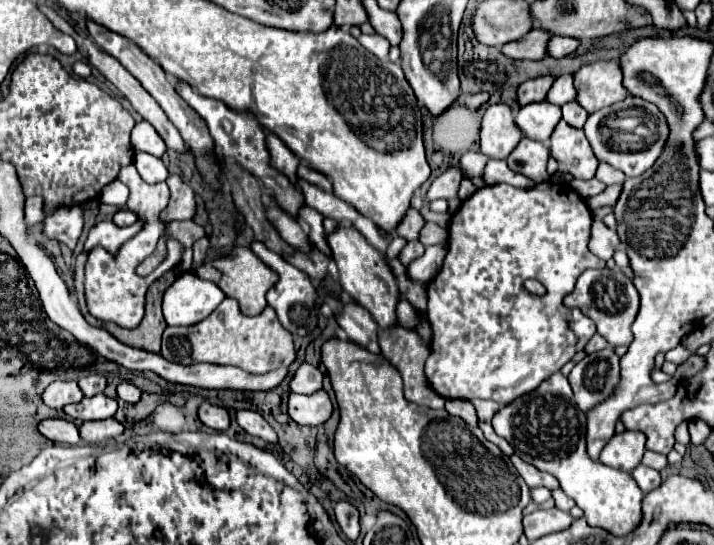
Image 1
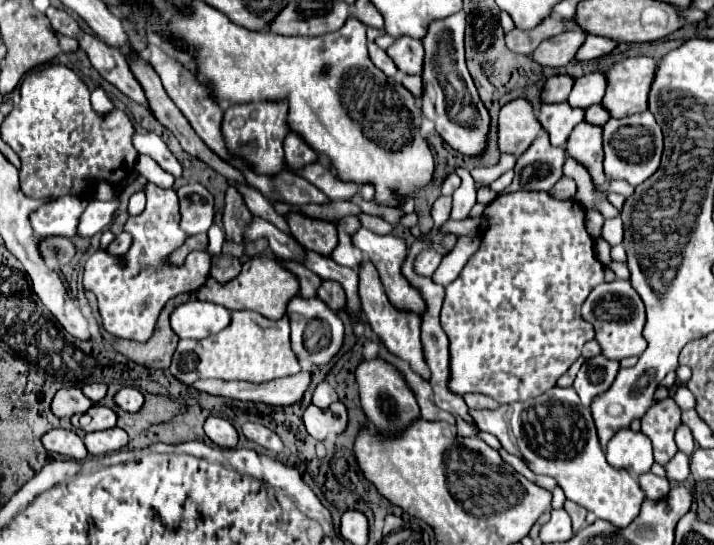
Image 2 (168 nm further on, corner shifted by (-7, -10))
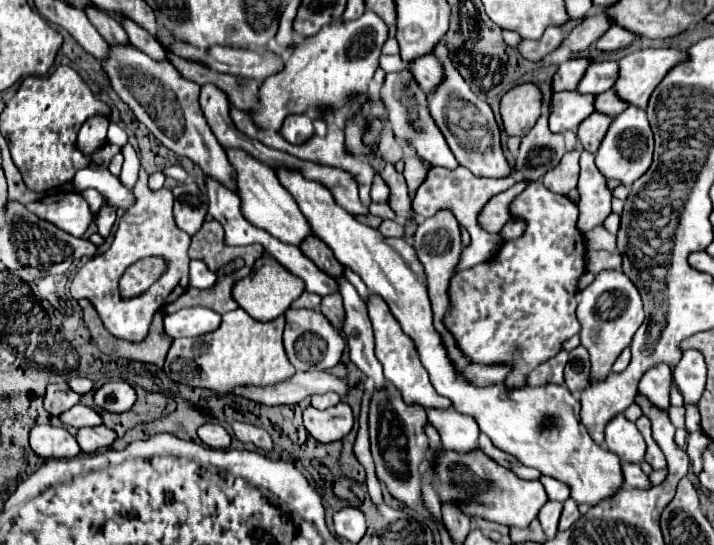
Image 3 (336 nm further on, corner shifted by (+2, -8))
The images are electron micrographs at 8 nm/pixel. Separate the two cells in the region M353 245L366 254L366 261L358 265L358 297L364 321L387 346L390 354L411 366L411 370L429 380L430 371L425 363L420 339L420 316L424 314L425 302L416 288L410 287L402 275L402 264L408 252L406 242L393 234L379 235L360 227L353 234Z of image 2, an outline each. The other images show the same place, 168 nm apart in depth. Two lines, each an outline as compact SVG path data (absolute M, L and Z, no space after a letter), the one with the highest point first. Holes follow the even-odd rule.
M360 227L357 233L353 234L352 242L355 247L366 254L368 262L373 263L373 266L377 268L392 306L398 310L408 310L410 313L418 314L419 317L422 316L425 310L424 298L421 298L416 288L410 287L408 279L402 275L403 260L408 252L406 242L399 236L393 234L379 235L363 227Z
M366 260L358 265L358 276L358 297L364 321L370 325L371 329L382 340L382 343L387 346L390 354L405 360L411 366L411 370L421 375L421 378L429 380L430 371L425 363L422 349L420 339L421 319L418 314L410 313L408 310L398 310L398 308L392 306L373 263Z

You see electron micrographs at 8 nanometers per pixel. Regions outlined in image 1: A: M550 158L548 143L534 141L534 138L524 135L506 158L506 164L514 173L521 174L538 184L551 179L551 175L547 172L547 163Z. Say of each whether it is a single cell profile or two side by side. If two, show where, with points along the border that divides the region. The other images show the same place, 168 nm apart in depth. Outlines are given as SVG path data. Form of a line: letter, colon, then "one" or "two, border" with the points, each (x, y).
A: one

